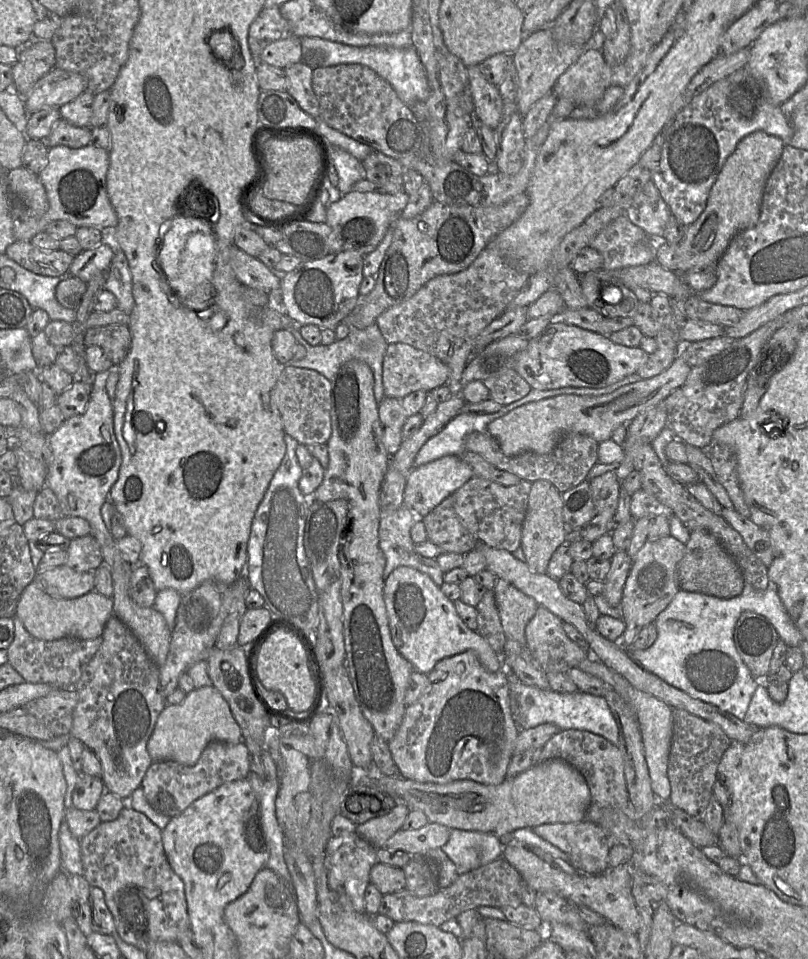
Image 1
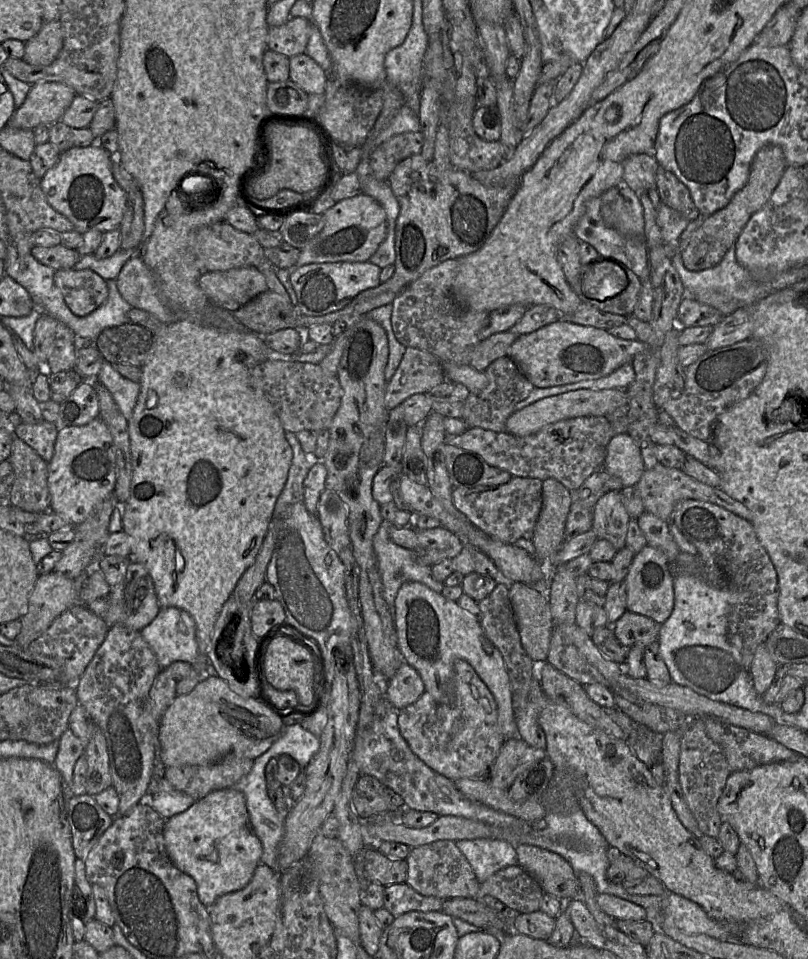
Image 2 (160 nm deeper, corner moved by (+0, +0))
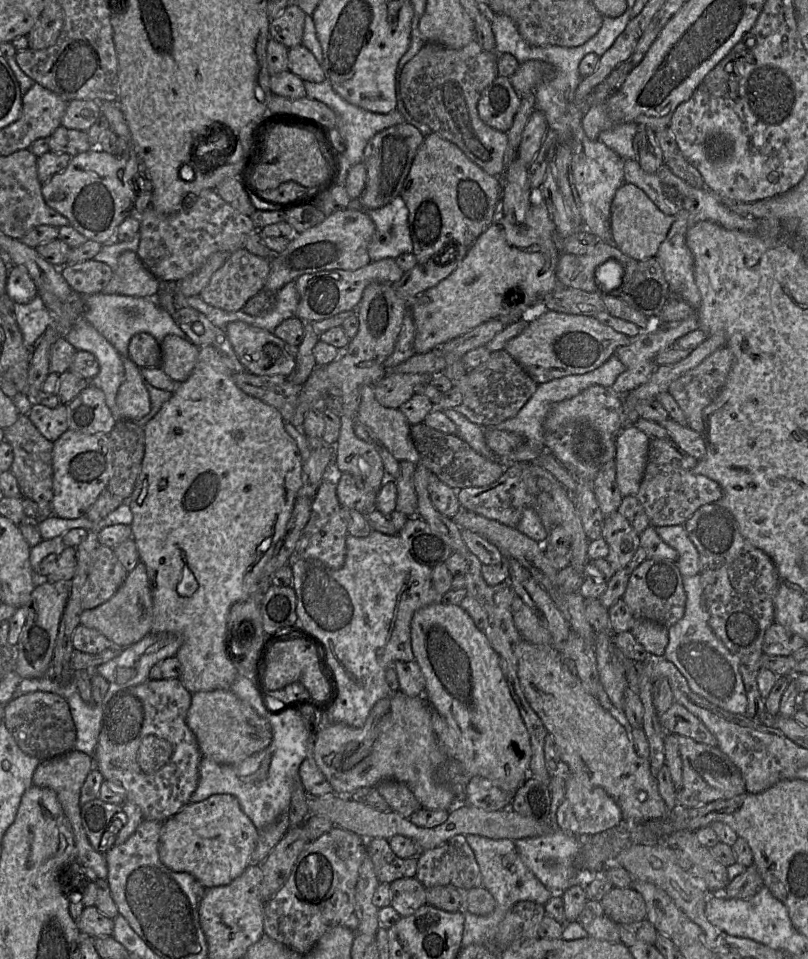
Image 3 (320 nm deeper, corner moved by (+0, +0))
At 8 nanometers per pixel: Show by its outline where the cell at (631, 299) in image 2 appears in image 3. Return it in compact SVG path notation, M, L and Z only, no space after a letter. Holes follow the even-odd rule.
M597 242L583 255L560 253L555 274L560 285L587 292L598 291L595 280L597 267L606 261L615 261L621 268L620 288L628 283L638 261L623 254L612 242Z

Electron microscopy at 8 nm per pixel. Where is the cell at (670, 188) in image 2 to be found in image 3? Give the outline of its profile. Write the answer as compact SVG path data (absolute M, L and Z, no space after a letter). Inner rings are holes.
M665 127L656 132L656 137L663 154L663 164L692 187L705 187L701 174L681 153L672 131Z

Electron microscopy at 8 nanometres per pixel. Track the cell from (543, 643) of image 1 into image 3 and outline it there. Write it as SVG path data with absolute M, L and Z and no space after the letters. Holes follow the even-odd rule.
M674 702L658 719L666 733L691 738L695 742L709 746L717 744L716 738L701 720L678 703Z

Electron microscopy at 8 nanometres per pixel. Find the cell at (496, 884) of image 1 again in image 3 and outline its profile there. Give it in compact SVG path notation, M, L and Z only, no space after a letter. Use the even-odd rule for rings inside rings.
M401 878L390 883L390 906L401 916L409 916L427 904L426 889L416 879Z

